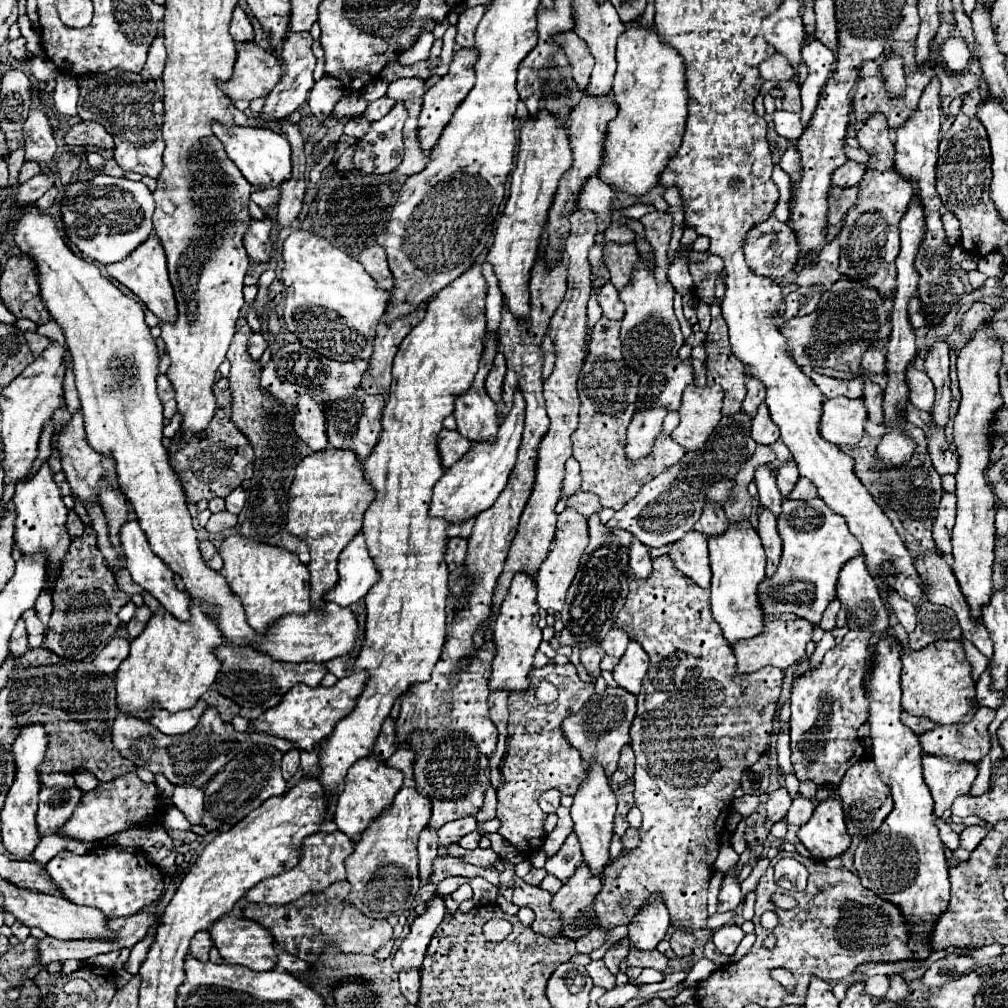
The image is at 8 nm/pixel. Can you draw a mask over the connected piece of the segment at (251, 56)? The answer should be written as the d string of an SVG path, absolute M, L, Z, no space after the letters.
M236 42L238 58L230 82L218 82L230 100L254 100L266 96L282 76L282 66L276 56L258 46L258 42Z

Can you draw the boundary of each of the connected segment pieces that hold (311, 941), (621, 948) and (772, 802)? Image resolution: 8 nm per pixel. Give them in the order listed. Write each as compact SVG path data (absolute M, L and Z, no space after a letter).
M334 882L322 892L310 892L298 898L298 902L288 904L248 904L244 908L244 916L250 920L260 922L268 928L276 942L292 956L302 958L304 962L316 962L318 954L324 950L326 944L338 944L342 952L362 952L374 954L392 938L392 926L388 920L374 920L362 914L354 904L348 904L346 898L350 894L350 882Z
M620 942L618 946L612 946L606 954L604 954L604 964L608 966L608 970L616 976L618 972L620 972L620 962L626 958L626 954L628 954L628 944L630 942Z
M780 786L778 790L774 790L768 798L768 804L766 804L766 810L768 810L768 818L772 822L778 822L782 818L786 818L788 810L792 806L792 798L788 794L788 790L784 786Z

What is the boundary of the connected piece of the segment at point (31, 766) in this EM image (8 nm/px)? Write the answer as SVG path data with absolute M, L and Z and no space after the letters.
M42 724L22 726L20 734L16 736L16 740L12 744L12 760L16 766L16 776L14 776L14 784L8 790L6 804L2 810L2 844L10 854L14 854L20 860L26 860L32 854L32 850L36 848L38 838L40 838L40 834L36 830L34 814L36 814L36 806L38 806L38 792L42 788L38 766L44 762L46 748L48 748L48 736L46 736L46 730Z

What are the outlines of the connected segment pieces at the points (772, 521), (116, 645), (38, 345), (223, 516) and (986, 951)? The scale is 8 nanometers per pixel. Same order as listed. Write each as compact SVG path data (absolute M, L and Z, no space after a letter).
M762 506L760 508L760 516L758 516L758 534L762 538L762 544L764 544L764 550L766 550L766 576L774 574L778 562L780 562L780 554L782 554L782 542L780 542L780 536L778 536L778 530L776 530L776 518L774 514Z
M114 636L114 638L106 644L106 648L94 658L92 664L94 664L102 674L112 674L112 672L120 666L120 662L128 656L128 652L130 652L130 640L120 638L120 636Z
M24 332L24 336L26 336L26 342L28 342L34 356L40 356L46 350L46 346L50 346L50 342L52 342L50 338L40 336L38 332Z
M224 510L224 512L218 512L218 514L210 516L210 520L206 522L206 530L212 532L212 534L222 534L222 532L234 528L236 522L238 522L238 518Z
M993 944L989 946L976 948L975 950L972 950L966 954L970 956L972 959L974 959L976 962L980 963L988 958L1000 956L1002 952L1003 952L1002 945Z

